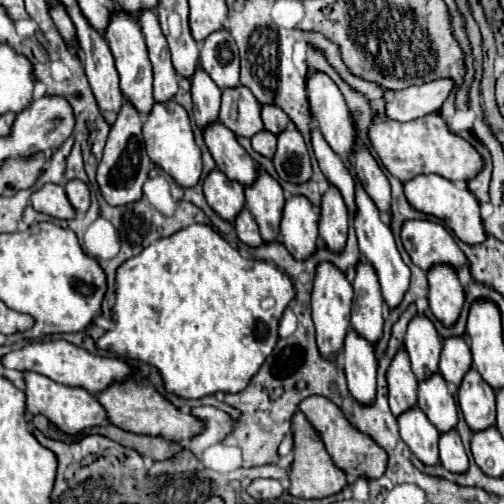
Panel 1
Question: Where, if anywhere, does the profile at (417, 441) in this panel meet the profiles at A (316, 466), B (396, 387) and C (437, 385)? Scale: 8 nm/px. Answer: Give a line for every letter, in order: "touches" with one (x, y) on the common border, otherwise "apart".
A: apart
B: touches (406, 411)
C: touches (428, 419)

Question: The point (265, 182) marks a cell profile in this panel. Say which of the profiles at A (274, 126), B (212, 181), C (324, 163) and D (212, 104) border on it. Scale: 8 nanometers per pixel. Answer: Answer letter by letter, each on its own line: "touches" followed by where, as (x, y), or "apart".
A: apart
B: touches (244, 196)
C: apart
D: apart

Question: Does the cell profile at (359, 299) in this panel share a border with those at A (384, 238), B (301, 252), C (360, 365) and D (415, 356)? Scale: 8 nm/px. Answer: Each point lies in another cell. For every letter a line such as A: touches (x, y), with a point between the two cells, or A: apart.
A: touches (378, 281)
B: apart
C: touches (362, 337)
D: apart

